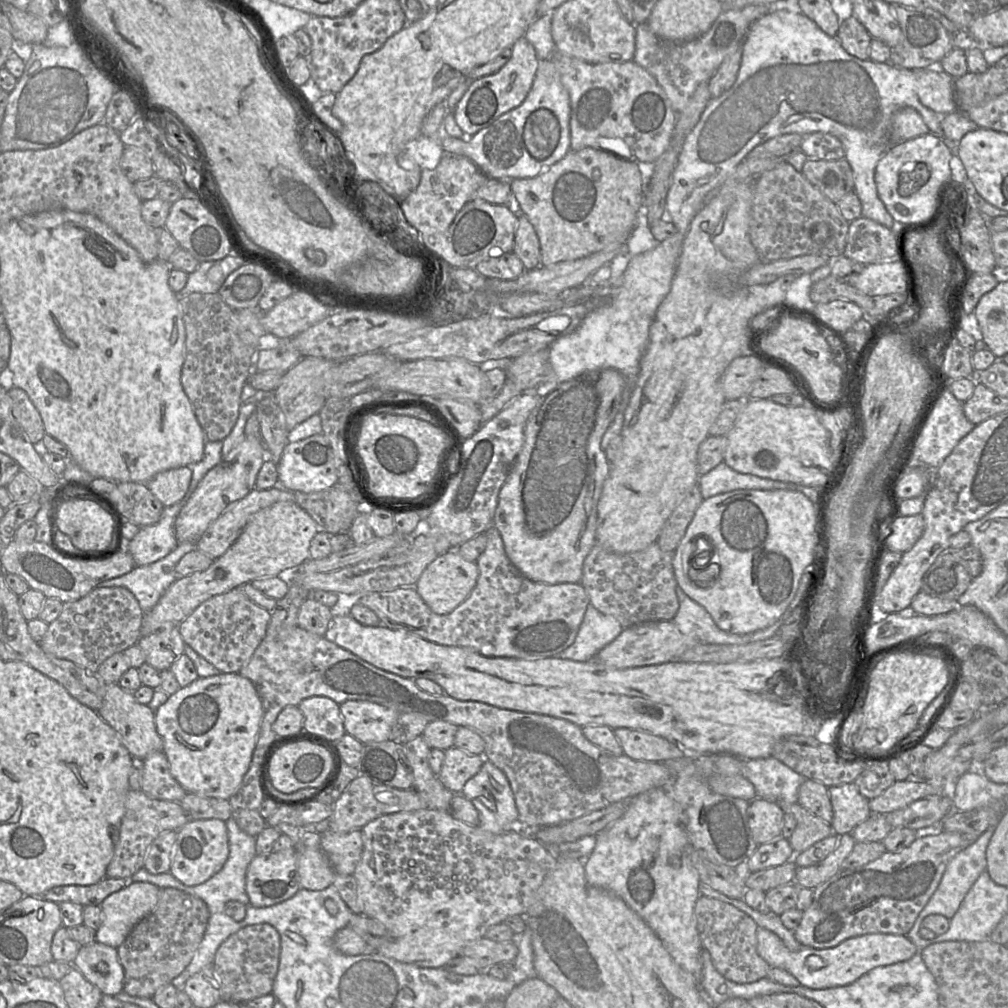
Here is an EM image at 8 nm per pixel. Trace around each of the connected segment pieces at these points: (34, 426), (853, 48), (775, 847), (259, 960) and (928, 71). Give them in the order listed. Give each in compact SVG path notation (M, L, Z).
M8 384L12 411L32 443L43 440L46 434L43 419L28 394L21 388Z
M851 16L841 22L835 37L848 54L860 60L869 58L869 47L872 37L855 17Z
M779 837L769 843L758 845L755 852L747 860L746 870L749 873L779 866L787 861L792 861L795 852L788 839Z
M268 923L246 926L226 939L216 952L213 962L220 983L222 1000L247 1003L272 993L280 960L281 939L278 931Z
M928 66L923 69L911 69L915 71L916 91L922 105L940 116L947 115L958 110L954 101L954 78L945 73L939 66Z

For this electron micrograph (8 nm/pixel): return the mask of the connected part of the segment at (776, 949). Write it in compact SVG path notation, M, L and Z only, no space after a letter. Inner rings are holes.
M758 928L757 953L770 967L790 972L801 985L812 989L846 986L871 970L911 959L916 946L906 935L865 934L847 939L833 948L816 949L803 946L797 951L789 950L774 932Z

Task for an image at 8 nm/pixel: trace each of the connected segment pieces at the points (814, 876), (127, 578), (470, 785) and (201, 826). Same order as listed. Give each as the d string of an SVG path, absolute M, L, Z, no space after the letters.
M851 833L838 837L838 844L824 860L807 867L797 867L794 883L798 887L814 889L842 869L843 861L852 852L856 841Z
M194 542L178 543L164 558L145 566L135 566L129 573L106 580L98 587L124 587L137 599L143 615L151 611L169 586L178 578L176 565L180 559L196 549Z
M488 760L465 783L461 794L477 809L478 827L484 831L501 834L511 830L511 824L518 820L518 810L509 780Z
M220 819L191 820L177 831L170 873L187 886L206 882L218 873L229 856L226 822Z

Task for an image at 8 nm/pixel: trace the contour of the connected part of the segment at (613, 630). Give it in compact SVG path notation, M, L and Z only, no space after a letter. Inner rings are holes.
M589 604L574 642L555 657L576 662L593 660L623 629L613 616L603 614Z

